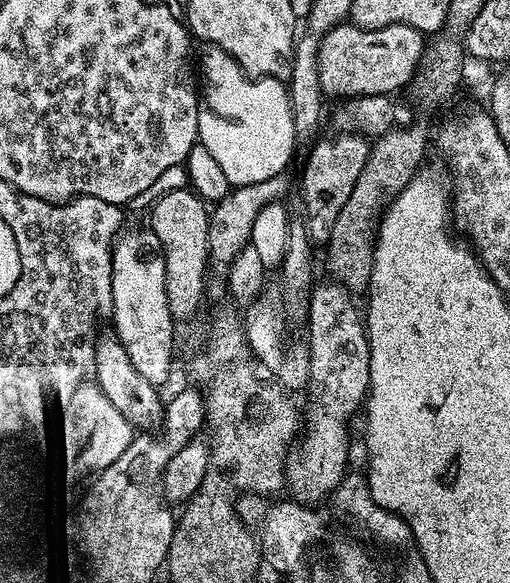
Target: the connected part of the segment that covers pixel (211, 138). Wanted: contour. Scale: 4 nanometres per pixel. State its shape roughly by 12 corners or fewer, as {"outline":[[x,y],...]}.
{"outline":[[204,44],[198,143],[229,185],[298,145],[285,81]]}

